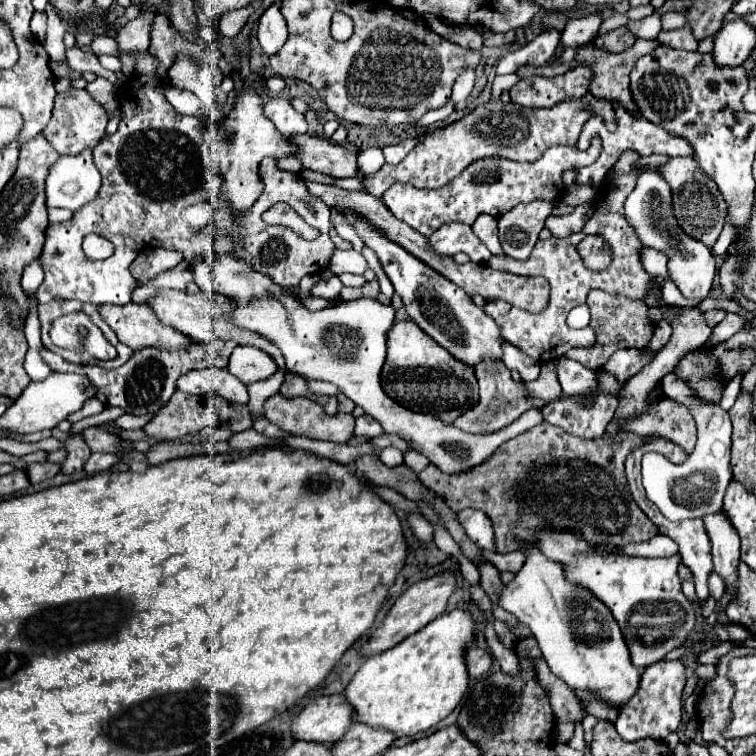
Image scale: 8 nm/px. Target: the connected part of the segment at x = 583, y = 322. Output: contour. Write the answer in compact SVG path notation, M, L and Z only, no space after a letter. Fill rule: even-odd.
M582 304L576 306L571 310L567 316L567 324L571 328L584 328L587 327L590 323L590 310L587 304ZM571 311L579 311L577 316L574 319L574 324L576 326L571 326Z

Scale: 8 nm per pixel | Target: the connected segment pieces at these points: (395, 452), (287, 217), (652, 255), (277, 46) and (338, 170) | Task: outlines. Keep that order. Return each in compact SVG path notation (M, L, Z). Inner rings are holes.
M387 447L381 451L379 459L385 465L394 467L403 463L403 454L397 448Z
M275 204L271 210L267 210L263 214L263 220L267 224L279 224L279 226L291 228L295 234L299 234L306 240L314 240L320 233L319 230L303 222L303 218L293 208L289 208L287 204Z
M653 248L641 250L641 262L649 274L663 274L667 276L667 256Z
M267 10L261 16L257 38L267 56L273 56L277 54L277 50L281 50L287 40L287 22L279 10Z
M299 134L291 136L297 146L301 146L301 156L297 156L307 170L317 170L333 178L359 178L357 150L349 150L341 144L335 144L321 136Z

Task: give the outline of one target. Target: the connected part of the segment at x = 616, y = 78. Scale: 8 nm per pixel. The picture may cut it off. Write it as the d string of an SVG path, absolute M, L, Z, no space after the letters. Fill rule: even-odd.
M637 40L635 46L631 46L629 50L621 52L621 54L605 52L605 50L599 50L599 48L591 46L591 44L589 44L589 46L581 46L579 52L577 52L577 58L591 62L589 66L593 68L594 72L593 82L589 88L591 94L593 94L595 98L607 100L609 104L619 104L619 106L623 106L629 114L635 114L635 116L637 116L639 110L637 110L637 104L635 104L633 94L631 94L631 88L629 88L629 74L631 74L635 62L639 60L639 56L643 56L643 54L649 52L649 50L653 50L657 44L659 44L657 40Z

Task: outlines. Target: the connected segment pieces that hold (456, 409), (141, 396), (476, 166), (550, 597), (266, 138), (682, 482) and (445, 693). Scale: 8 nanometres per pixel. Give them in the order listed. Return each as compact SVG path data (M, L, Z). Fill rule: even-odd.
M395 322L393 328L389 328L387 332L387 358L381 370L381 386L385 390L385 394L395 400L397 404L417 410L417 412L425 412L425 414L433 414L437 418L441 418L443 422L453 422L455 416L463 414L465 404L467 402L477 402L477 378L473 368L465 366L463 362L457 362L447 350L441 350L441 346L437 346L437 342L433 342L433 338L429 338L415 322Z
M233 340L227 342L227 358L225 358L225 352L215 352L209 344L193 344L193 346L189 346L189 350L175 350L175 352L165 352L165 350L137 350L133 354L133 358L125 366L113 368L113 370L101 368L101 366L69 364L59 354L53 354L53 352L49 352L45 348L41 350L41 356L51 366L51 370L57 370L57 372L77 372L77 374L89 376L91 382L93 382L93 386L97 388L97 400L101 400L103 404L119 406L127 414L133 414L133 416L143 416L143 414L157 414L157 410L175 392L177 378L181 374L185 374L187 370L201 370L201 368L211 368L211 366L227 368L229 354L233 352L235 346L237 344Z
M593 140L591 148L587 148L585 152L577 150L577 146L551 146L539 160L523 164L499 156L481 158L471 162L459 176L453 178L453 182L445 184L439 190L419 190L411 184L395 182L393 186L389 186L381 200L395 218L407 222L423 236L429 236L445 222L463 222L471 226L481 214L499 218L523 202L527 204L533 200L559 200L565 190L563 172L593 164L593 160L597 160L597 154L599 144Z
M529 546L527 554L523 568L503 586L497 606L531 628L547 666L571 690L593 690L621 708L635 696L643 670L631 664L625 638L611 610L587 588L569 582L561 562L543 556L535 546Z
M243 88L239 92L237 104L233 106L229 116L219 126L219 132L215 138L215 148L217 148L217 162L219 162L217 172L221 172L221 178L223 178L219 198L229 200L233 204L233 208L239 212L245 212L255 202L255 198L259 198L259 194L263 190L263 182L261 182L257 170L259 170L259 162L265 156L289 158L289 156L299 154L299 148L289 138L279 134L279 130L273 126L273 122L269 122L265 118L259 88L251 88L251 90Z
M667 374L663 380L665 398L675 400L689 408L697 422L697 446L683 464L673 464L665 456L649 452L643 458L643 486L647 498L661 510L661 514L673 522L687 518L703 518L715 514L723 506L723 496L733 480L729 456L731 456L731 422L729 414L715 402L709 402L697 394L685 380L675 374Z
M453 610L435 618L423 630L405 638L401 644L367 658L343 690L345 700L353 708L353 722L367 724L371 728L383 728L393 732L395 738L405 738L421 734L437 722L441 722L443 718L447 718L467 690L469 676L465 672L465 646L473 642L473 630L475 622L471 614L467 610Z

